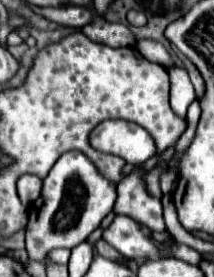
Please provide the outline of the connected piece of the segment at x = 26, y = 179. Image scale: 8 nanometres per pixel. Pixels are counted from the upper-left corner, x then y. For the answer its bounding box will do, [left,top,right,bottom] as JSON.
[16,174,42,204]

